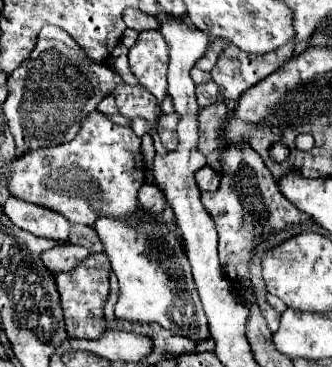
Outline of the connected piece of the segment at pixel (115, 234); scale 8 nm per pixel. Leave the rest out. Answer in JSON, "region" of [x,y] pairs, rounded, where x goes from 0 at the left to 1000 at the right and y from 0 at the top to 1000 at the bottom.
{"region":[[[295,594],[289,632],[331,703],[337,736],[361,768],[361,812],[349,828],[349,866],[470,877],[524,910],[560,916],[584,932],[633,921],[627,866],[608,845],[566,703],[536,665],[536,649],[506,632],[500,610],[476,599],[434,599],[398,616],[361,594]]]}

